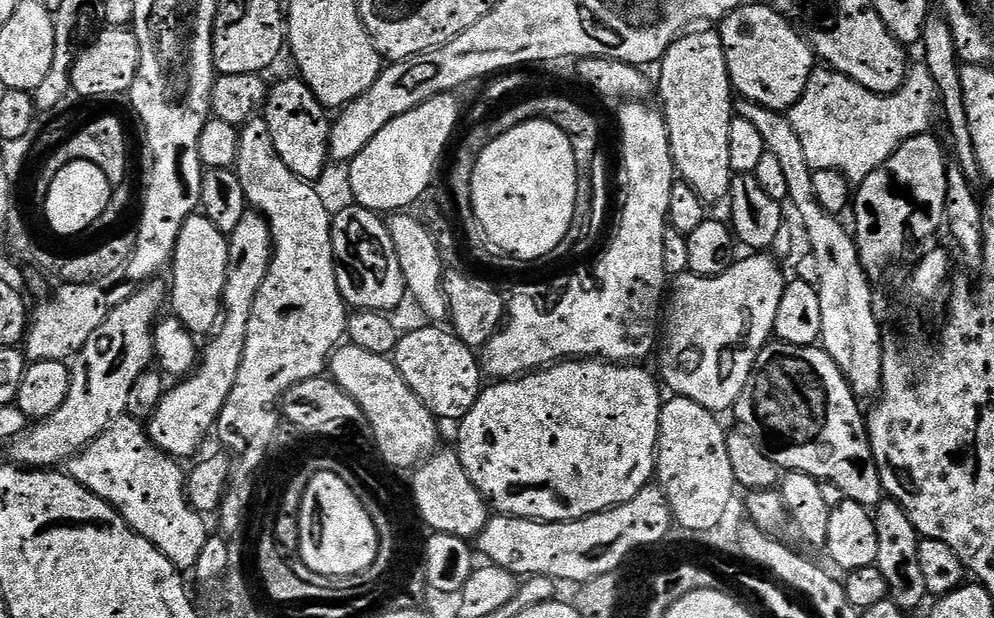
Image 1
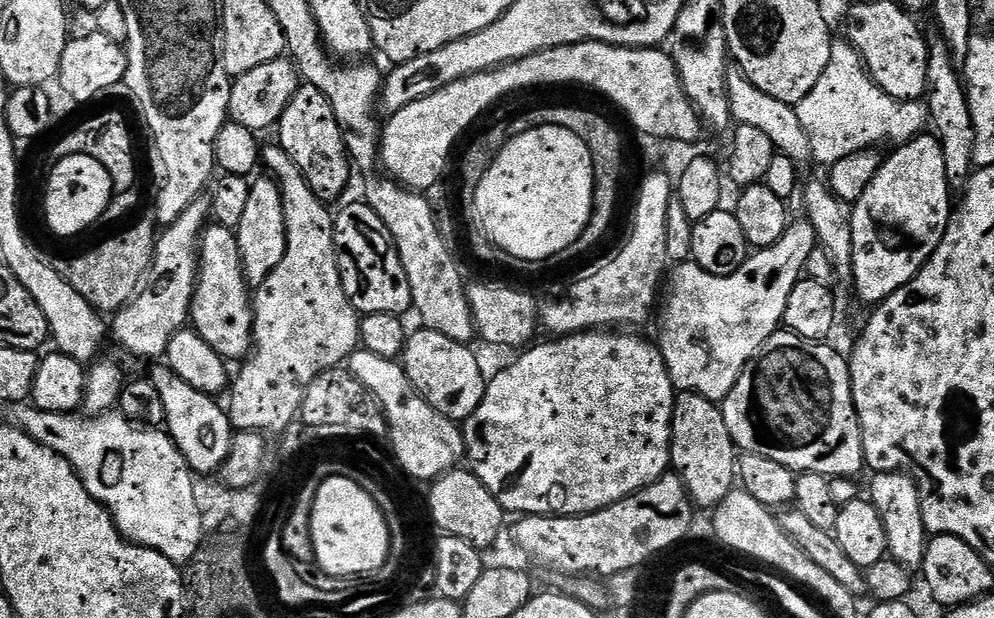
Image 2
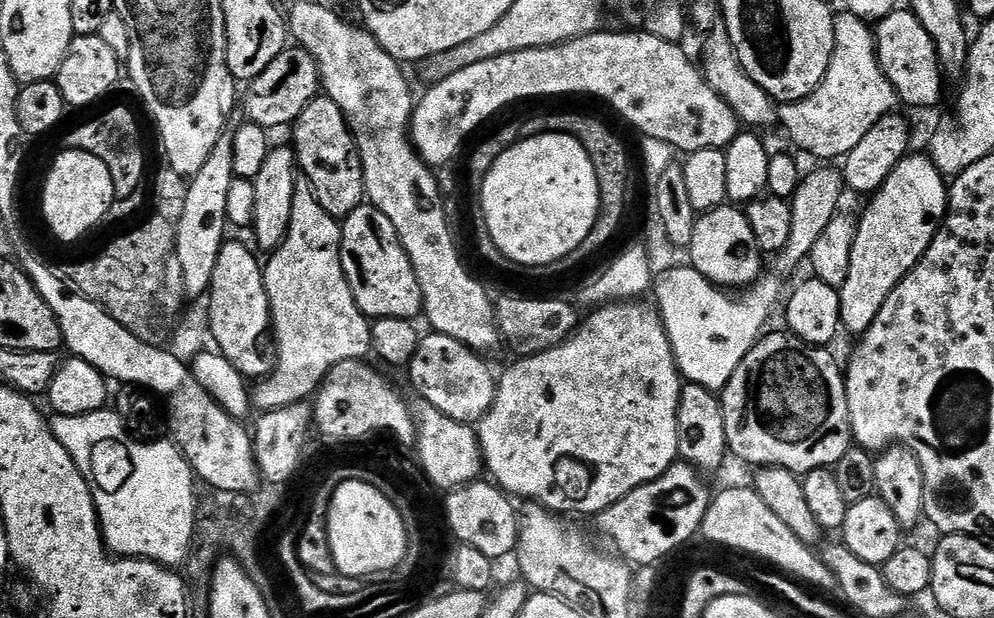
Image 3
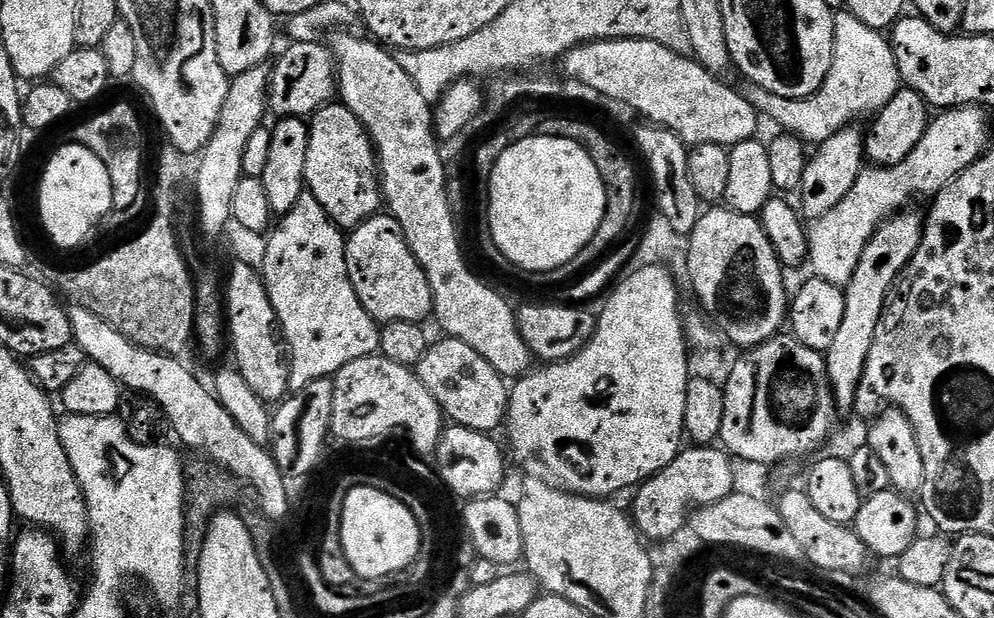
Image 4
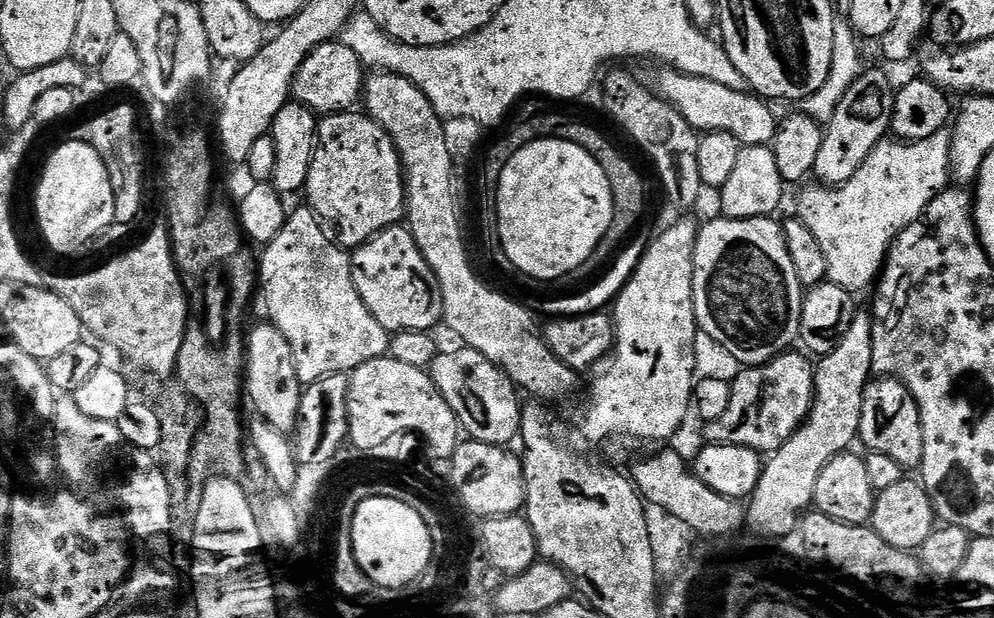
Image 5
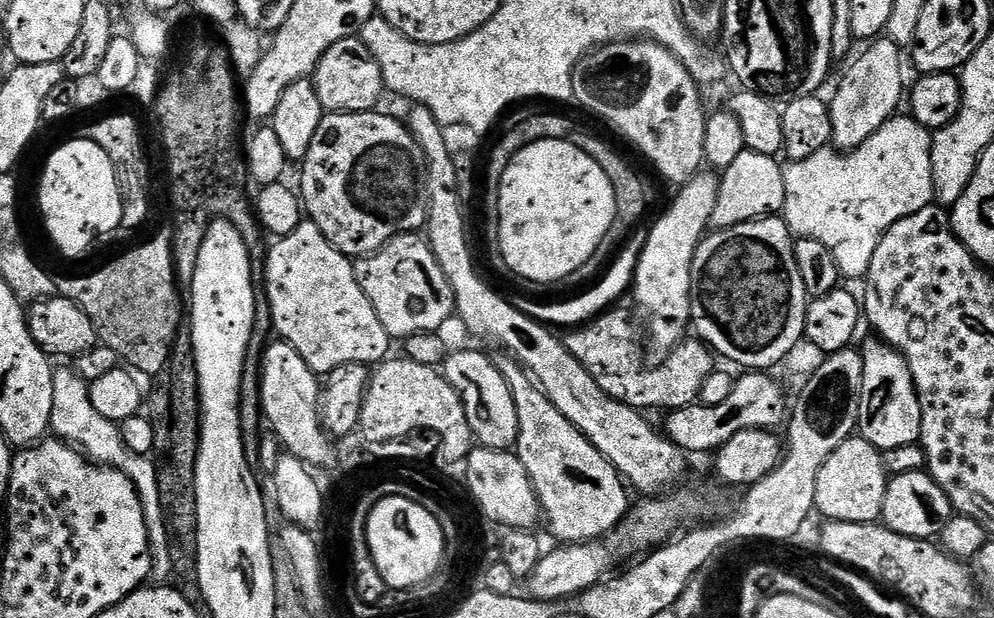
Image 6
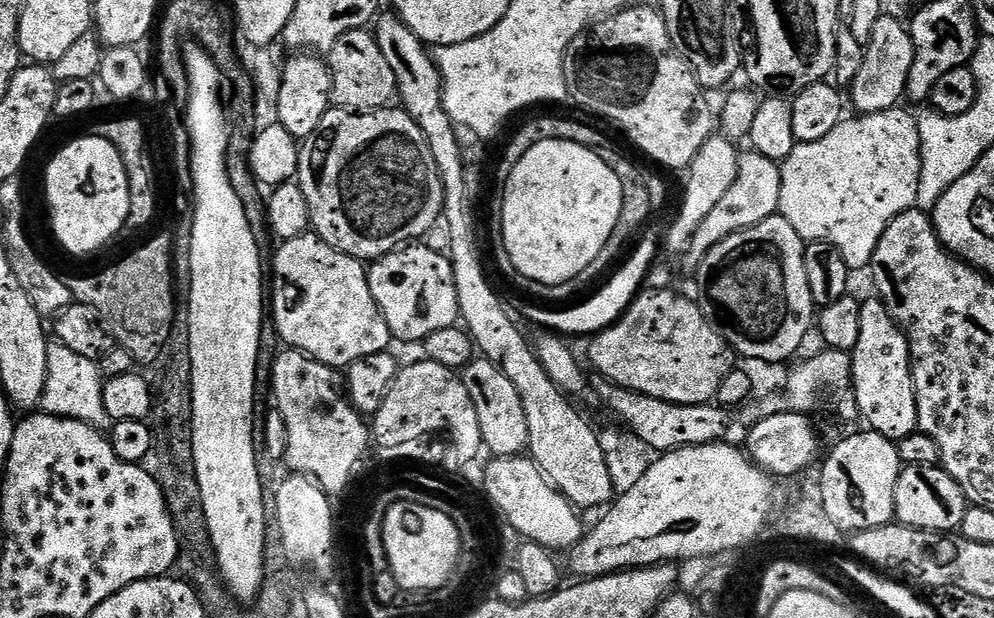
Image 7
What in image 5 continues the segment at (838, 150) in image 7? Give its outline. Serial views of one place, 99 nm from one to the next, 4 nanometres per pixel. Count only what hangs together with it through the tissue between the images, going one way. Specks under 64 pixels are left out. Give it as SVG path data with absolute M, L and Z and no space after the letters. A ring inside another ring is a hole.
M947 131L939 132L938 134L930 134L930 138L922 138L921 140L914 140L905 142L895 138L885 138L881 140L878 146L874 146L874 150L866 158L866 162L862 162L862 166L852 178L844 184L837 184L835 186L815 186L816 188L808 188L800 196L800 212L798 212L798 219L803 222L809 230L814 233L814 238L818 238L818 246L822 246L822 254L824 255L824 265L828 271L828 280L833 284L842 286L847 292L859 294L863 288L871 289L874 281L879 277L882 269L885 267L888 259L888 250L891 248L893 242L896 241L897 229L892 228L892 215L908 216L904 218L915 218L921 216L926 210L926 206L930 206L930 202L934 202L934 198L950 184L950 169L952 166L952 145L954 141Z

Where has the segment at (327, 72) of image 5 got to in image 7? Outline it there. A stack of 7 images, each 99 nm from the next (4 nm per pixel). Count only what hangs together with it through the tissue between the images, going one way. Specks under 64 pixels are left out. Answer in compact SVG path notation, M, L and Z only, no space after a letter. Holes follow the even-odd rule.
M359 28L350 34L342 34L338 42L326 54L328 73L332 76L332 104L345 108L347 112L374 112L378 108L389 107L397 99L394 70L390 70L390 62L386 62L386 54L378 46L375 35L371 31Z

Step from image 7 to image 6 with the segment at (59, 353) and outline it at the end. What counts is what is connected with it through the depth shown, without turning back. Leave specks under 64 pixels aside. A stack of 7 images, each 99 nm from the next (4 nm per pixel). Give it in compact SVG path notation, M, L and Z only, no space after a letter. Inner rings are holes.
M71 367L53 371L52 381L54 382L54 410L52 411L51 431L55 433L64 443L72 445L73 448L84 453L89 461L95 462L101 466L110 468L119 468L121 472L126 473L129 478L136 484L136 492L140 495L140 501L144 504L144 516L148 520L149 529L156 530L161 527L162 521L165 519L165 509L160 506L160 486L158 483L158 468L151 464L147 455L136 455L124 444L121 429L115 423L106 418L102 418L102 414L98 414L98 410L94 410L94 402L90 398L89 381L83 380L76 371Z

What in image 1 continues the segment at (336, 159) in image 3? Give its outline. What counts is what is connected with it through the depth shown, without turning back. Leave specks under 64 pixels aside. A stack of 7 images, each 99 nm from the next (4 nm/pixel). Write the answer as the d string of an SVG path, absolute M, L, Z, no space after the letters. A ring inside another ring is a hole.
M299 78L280 80L276 85L273 83L262 105L262 119L266 126L270 126L270 139L274 141L274 150L278 150L278 158L282 158L298 178L316 182L324 167L330 164L328 147L333 121L329 109L318 102L310 86Z

